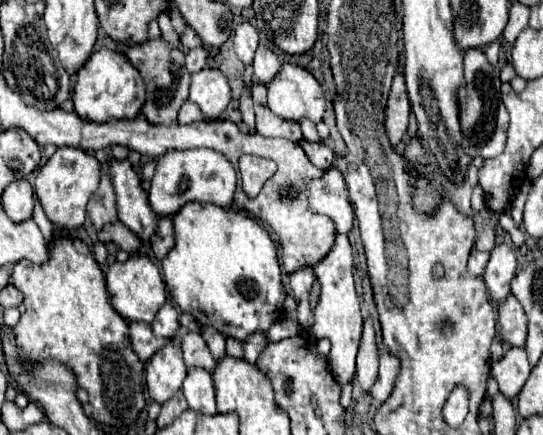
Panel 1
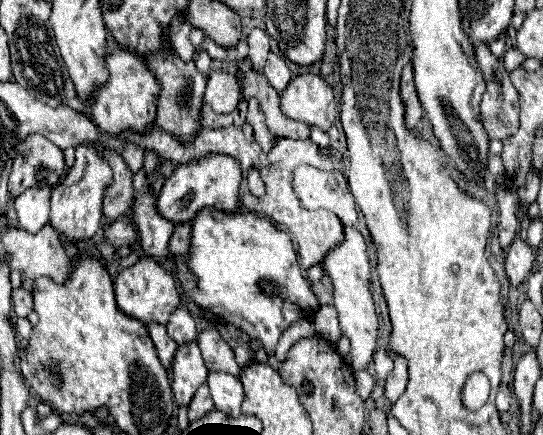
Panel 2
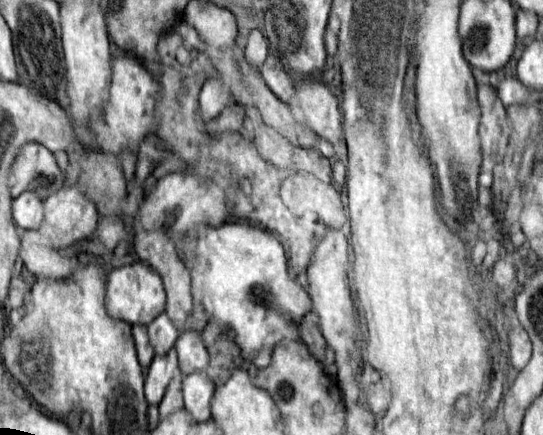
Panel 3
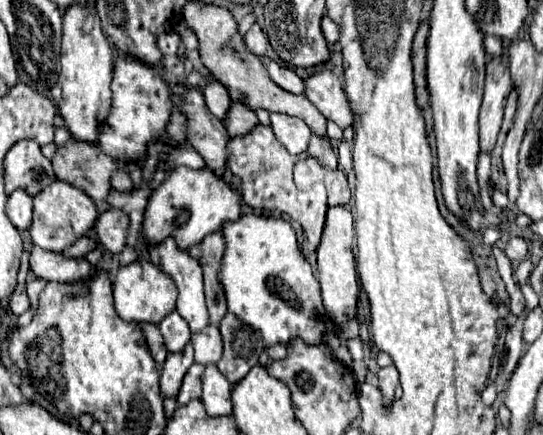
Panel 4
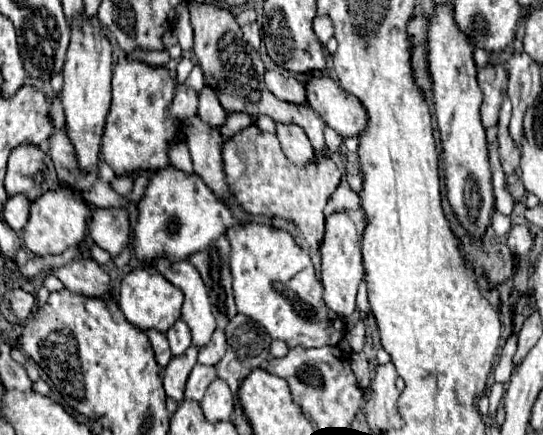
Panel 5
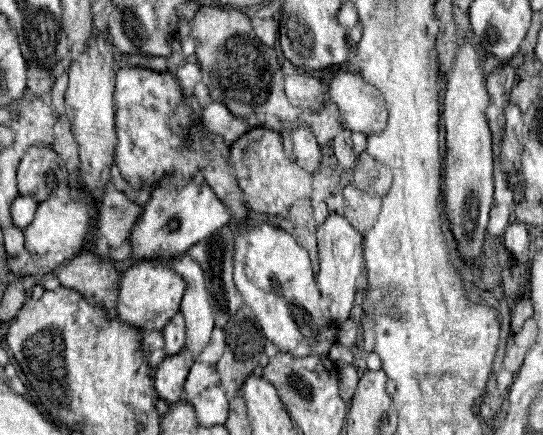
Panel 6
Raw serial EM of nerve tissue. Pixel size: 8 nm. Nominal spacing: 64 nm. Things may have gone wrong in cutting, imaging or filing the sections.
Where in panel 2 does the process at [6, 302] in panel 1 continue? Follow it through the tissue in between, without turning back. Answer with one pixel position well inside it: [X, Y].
[22, 301]

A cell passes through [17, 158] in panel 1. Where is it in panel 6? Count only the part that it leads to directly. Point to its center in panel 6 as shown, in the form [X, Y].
[41, 176]

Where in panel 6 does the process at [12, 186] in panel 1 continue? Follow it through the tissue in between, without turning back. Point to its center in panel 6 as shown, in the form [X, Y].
[22, 213]

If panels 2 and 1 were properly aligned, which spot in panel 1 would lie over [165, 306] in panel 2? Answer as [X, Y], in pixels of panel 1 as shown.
[151, 306]

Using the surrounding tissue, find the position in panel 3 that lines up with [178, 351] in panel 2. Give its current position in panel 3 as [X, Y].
[157, 352]

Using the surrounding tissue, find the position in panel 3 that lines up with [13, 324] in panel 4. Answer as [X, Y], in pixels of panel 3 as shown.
[4, 318]

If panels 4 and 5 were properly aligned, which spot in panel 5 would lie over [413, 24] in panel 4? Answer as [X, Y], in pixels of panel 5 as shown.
[404, 32]

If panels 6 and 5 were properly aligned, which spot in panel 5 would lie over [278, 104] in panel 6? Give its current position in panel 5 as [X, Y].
[269, 105]

